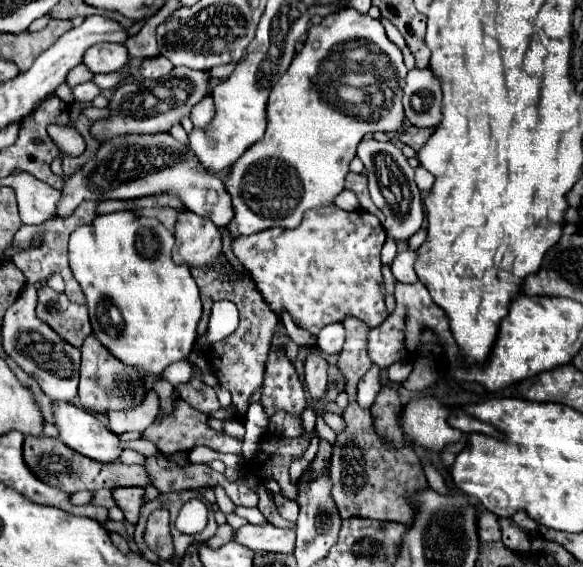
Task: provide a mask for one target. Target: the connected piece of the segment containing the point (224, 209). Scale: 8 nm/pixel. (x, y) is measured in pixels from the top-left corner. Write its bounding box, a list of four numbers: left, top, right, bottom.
[56,134,234,226]

